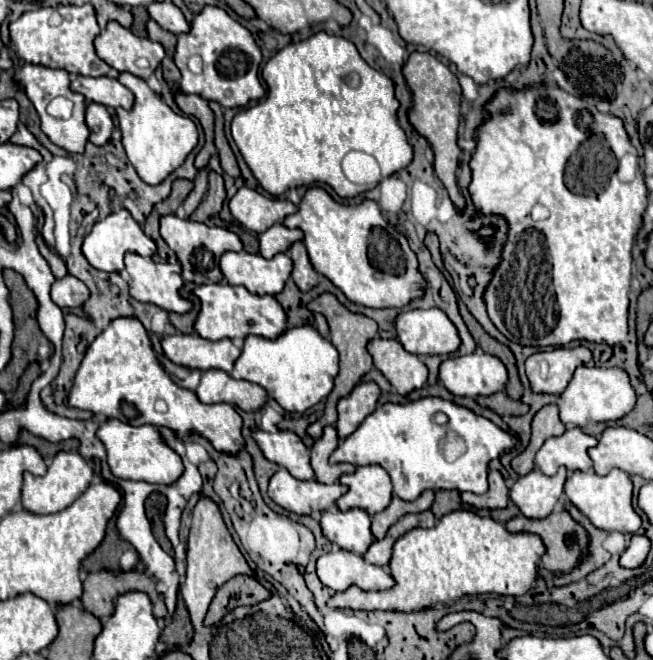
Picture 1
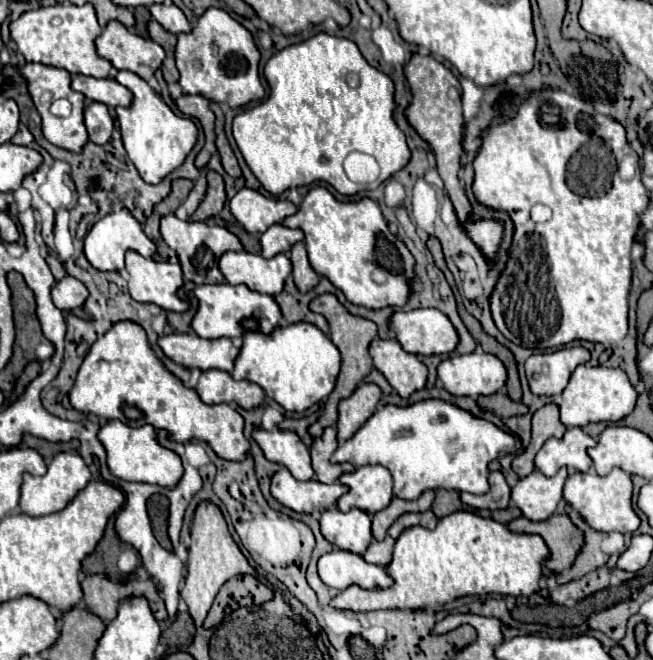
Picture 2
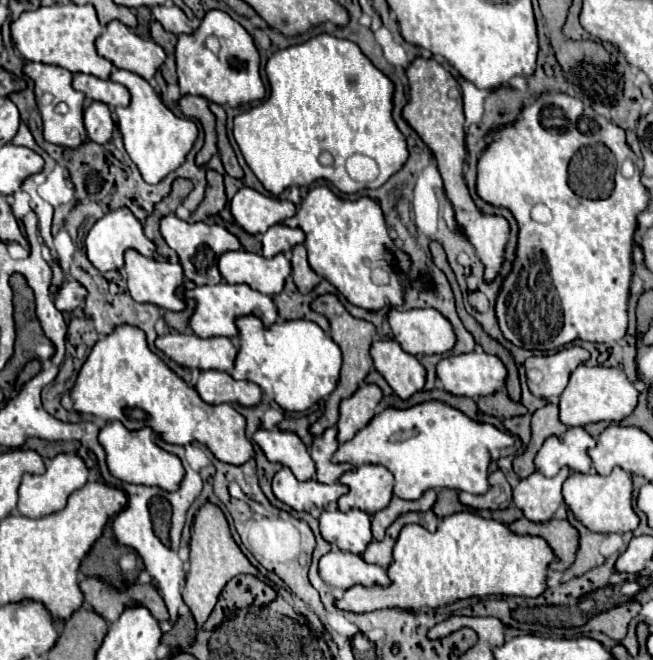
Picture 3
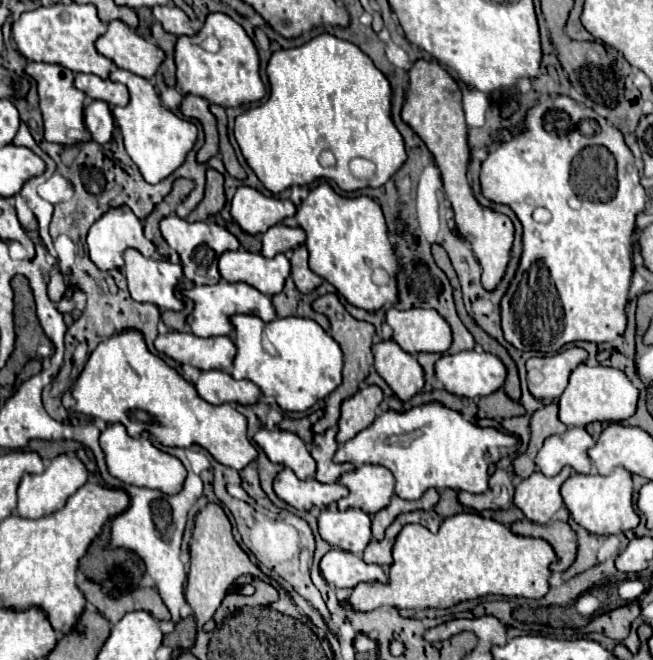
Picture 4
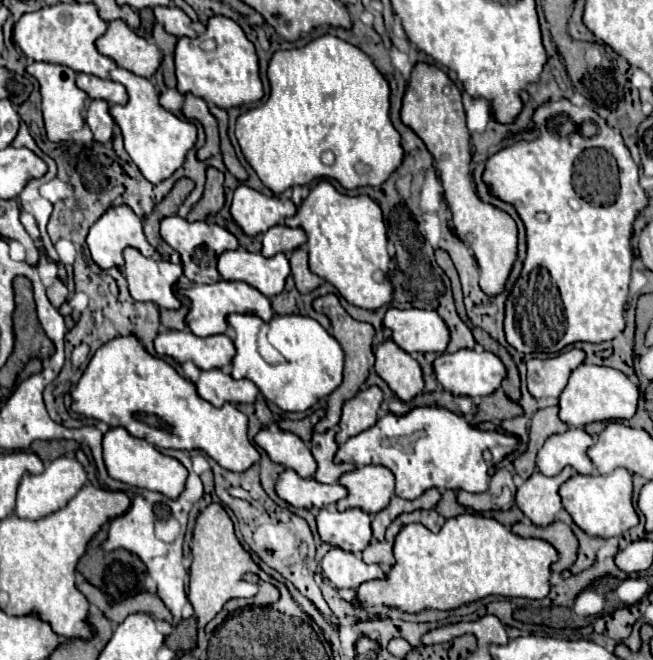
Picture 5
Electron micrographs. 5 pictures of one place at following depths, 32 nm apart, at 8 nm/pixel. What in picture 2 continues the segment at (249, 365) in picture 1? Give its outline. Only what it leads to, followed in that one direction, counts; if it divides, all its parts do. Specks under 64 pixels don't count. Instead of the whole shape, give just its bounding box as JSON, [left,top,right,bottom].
[232,322,340,412]

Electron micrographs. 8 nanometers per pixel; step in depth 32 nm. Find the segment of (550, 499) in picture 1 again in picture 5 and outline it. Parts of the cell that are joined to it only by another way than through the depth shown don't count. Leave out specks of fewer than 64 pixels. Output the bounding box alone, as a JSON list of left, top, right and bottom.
[516,468,572,526]

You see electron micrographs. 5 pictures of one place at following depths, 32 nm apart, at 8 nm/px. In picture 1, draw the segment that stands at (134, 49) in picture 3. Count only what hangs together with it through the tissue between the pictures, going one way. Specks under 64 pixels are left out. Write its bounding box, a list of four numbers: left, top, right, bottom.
[94,22,164,78]

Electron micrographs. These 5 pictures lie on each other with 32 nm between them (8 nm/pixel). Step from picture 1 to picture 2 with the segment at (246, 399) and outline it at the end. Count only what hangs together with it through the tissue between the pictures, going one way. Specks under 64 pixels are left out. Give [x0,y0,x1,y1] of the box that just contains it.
[196,370,266,410]

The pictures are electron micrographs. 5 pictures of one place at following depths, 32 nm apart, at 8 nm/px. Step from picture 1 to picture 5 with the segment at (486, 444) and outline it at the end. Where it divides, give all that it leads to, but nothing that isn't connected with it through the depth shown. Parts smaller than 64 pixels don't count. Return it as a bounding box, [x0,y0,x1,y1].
[336,406,518,500]

